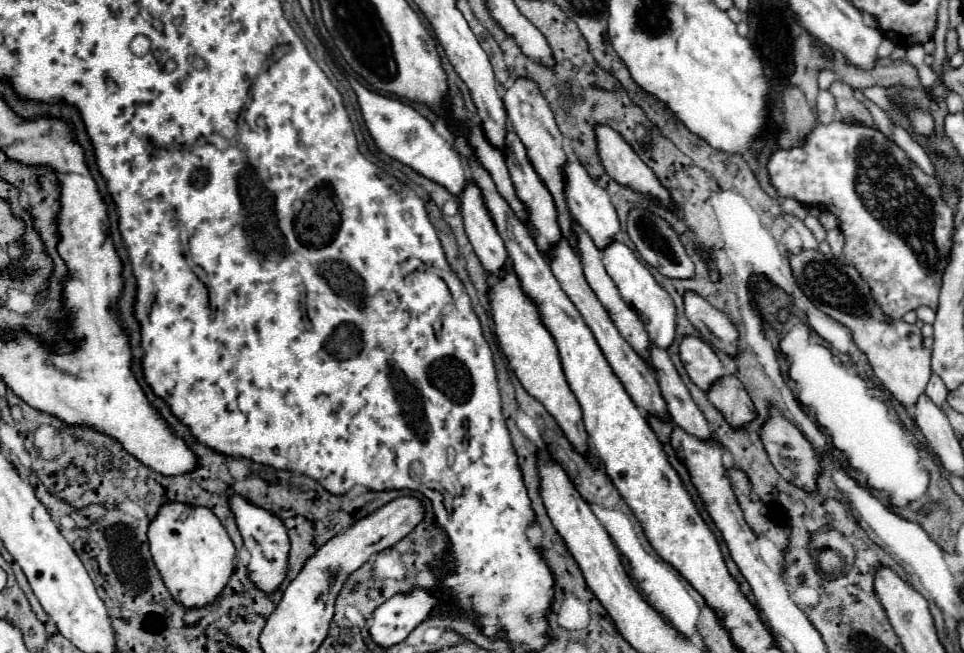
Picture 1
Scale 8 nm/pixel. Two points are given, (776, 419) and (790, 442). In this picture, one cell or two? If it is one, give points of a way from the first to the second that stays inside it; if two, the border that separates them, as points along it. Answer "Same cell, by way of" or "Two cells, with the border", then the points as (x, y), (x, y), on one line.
Same cell, by way of (788, 430)

